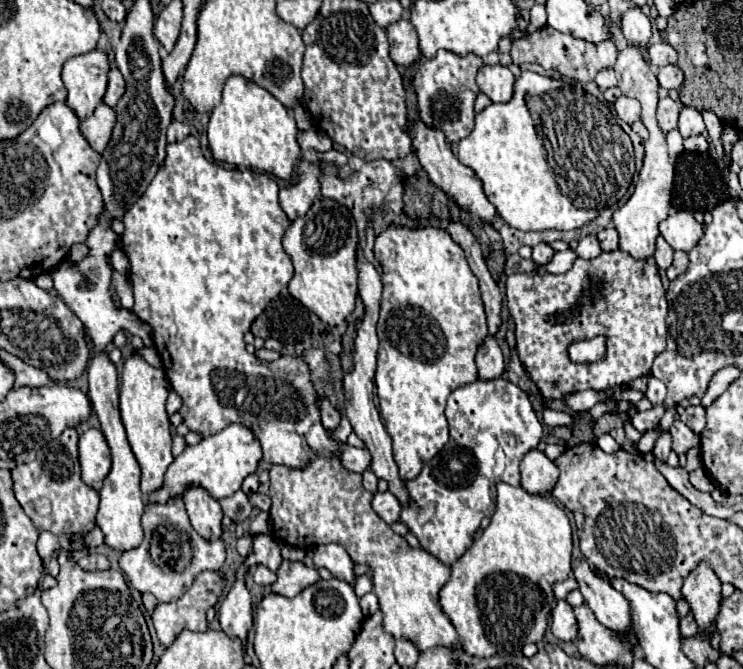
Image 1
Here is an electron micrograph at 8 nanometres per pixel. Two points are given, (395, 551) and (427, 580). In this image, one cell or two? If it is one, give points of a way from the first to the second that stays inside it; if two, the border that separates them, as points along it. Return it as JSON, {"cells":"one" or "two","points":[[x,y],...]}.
{"cells":"one","points":[[414,584]]}

